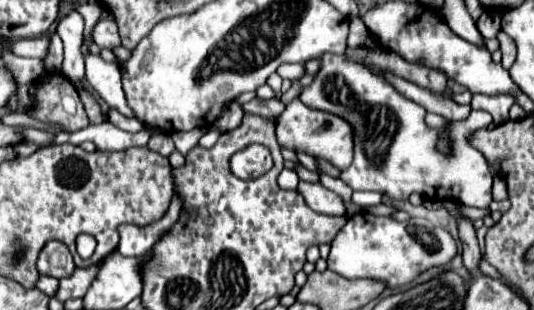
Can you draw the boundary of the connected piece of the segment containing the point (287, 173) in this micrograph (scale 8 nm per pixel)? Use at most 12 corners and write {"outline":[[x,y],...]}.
{"outline":[[282,169],[278,185],[282,189],[296,189],[298,175]]}

